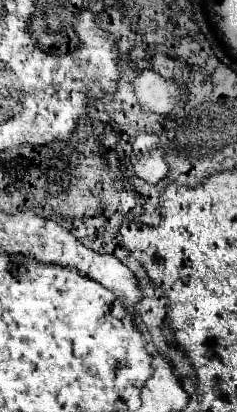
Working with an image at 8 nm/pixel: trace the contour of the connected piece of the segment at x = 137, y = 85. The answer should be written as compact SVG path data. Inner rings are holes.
M146 69L138 71L130 83L134 87L138 105L148 113L170 113L174 101L180 95L180 87L176 83L166 81L158 73Z

